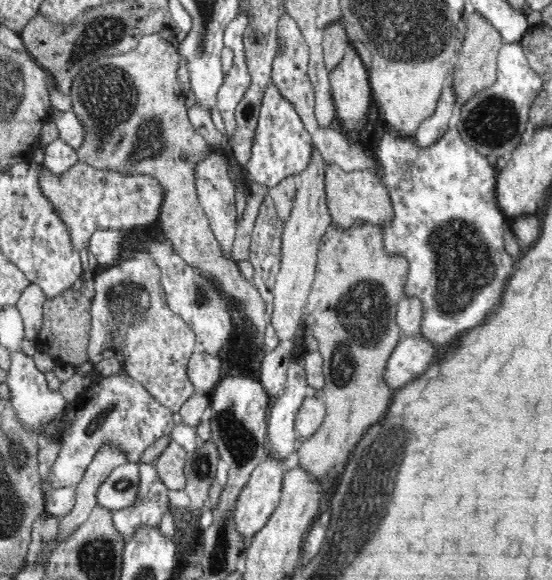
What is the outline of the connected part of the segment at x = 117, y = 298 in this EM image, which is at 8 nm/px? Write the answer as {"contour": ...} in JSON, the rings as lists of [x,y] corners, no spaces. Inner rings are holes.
{"contour":[[[141,236],[129,237],[123,243],[123,252],[119,260],[110,264],[107,268],[97,269],[93,279],[95,285],[95,296],[90,298],[90,337],[88,337],[88,361],[84,365],[75,368],[75,374],[69,380],[61,382],[58,390],[72,404],[83,392],[81,375],[94,371],[96,363],[103,359],[118,359],[126,373],[132,379],[144,385],[162,405],[173,412],[179,412],[181,405],[184,405],[195,392],[198,391],[194,384],[188,380],[188,361],[195,352],[195,333],[188,327],[188,324],[177,316],[168,306],[165,299],[164,285],[161,284],[161,269],[152,259],[149,252],[149,241]]]}

